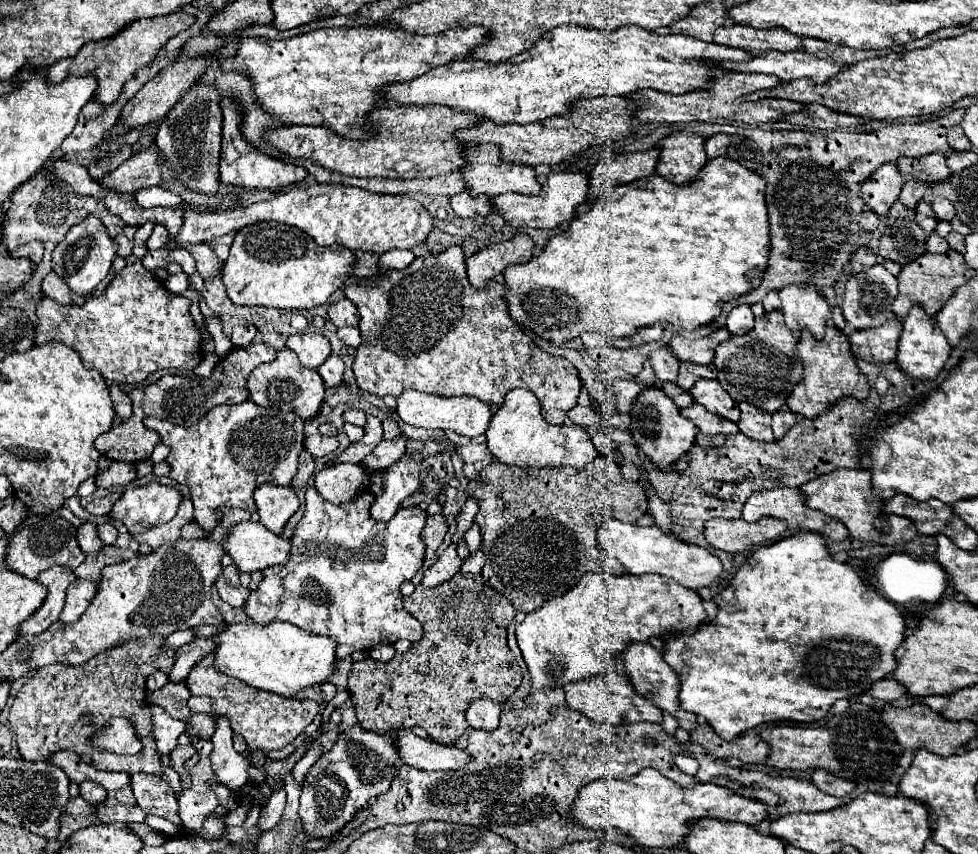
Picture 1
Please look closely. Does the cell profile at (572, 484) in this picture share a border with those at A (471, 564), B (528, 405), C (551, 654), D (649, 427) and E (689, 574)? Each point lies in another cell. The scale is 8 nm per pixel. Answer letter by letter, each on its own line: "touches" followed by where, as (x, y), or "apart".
A: touches (485, 560)
B: touches (545, 467)
C: touches (575, 586)
D: apart
E: touches (604, 551)

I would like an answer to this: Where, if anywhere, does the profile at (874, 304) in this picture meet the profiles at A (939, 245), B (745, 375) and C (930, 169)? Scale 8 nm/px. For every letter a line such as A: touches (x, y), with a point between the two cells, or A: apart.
A: apart
B: apart
C: apart

